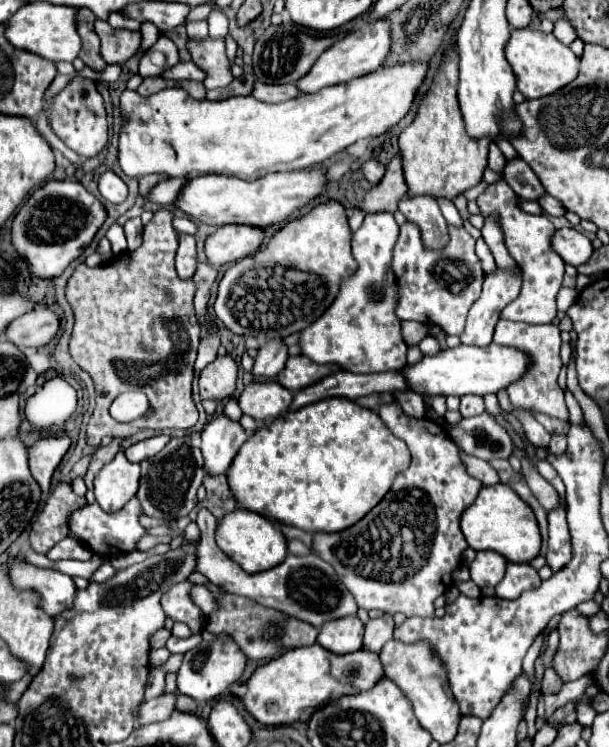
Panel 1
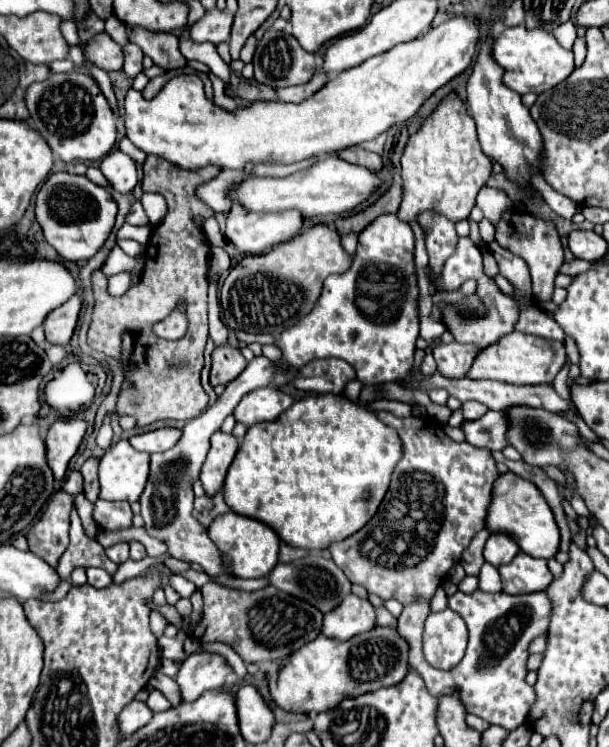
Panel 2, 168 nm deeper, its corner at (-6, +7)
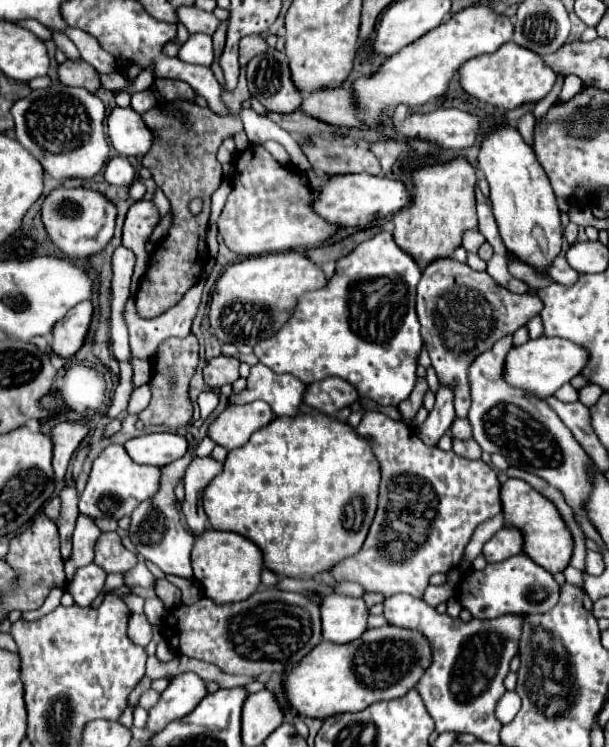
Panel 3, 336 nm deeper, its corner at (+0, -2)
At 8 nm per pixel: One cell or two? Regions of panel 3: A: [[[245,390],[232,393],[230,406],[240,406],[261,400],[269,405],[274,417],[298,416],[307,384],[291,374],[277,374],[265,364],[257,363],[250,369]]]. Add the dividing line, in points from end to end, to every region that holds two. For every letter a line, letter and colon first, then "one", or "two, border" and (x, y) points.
A: one

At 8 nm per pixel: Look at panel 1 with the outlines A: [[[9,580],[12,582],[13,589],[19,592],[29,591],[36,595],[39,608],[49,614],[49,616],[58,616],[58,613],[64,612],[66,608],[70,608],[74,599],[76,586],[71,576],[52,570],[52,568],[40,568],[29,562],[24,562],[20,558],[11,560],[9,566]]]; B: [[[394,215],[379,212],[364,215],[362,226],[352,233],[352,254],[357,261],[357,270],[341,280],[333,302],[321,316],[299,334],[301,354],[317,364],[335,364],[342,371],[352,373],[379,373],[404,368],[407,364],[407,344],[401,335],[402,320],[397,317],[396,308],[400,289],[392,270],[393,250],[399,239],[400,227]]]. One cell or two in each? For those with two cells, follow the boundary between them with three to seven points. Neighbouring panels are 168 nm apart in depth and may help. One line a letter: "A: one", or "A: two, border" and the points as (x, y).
A: one
B: one

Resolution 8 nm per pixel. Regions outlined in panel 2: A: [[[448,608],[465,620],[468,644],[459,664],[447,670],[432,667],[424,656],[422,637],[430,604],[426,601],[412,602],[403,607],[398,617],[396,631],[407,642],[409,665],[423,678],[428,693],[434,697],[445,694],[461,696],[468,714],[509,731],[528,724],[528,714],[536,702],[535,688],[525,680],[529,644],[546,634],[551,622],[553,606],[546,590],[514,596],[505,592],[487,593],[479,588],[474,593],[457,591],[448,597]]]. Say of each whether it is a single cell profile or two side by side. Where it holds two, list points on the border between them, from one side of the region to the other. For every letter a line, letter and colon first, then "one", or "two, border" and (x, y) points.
A: one

